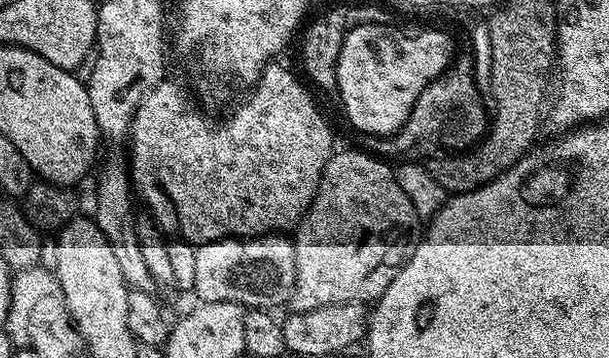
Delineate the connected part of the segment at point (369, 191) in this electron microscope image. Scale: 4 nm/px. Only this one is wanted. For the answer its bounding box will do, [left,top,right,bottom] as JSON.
[290,150,422,314]

